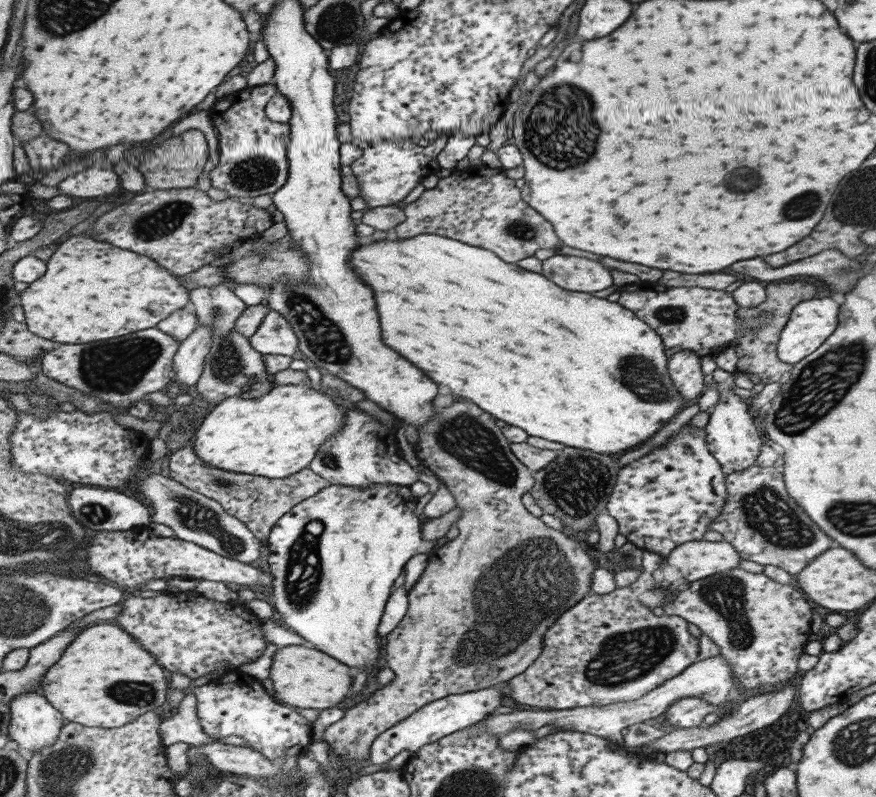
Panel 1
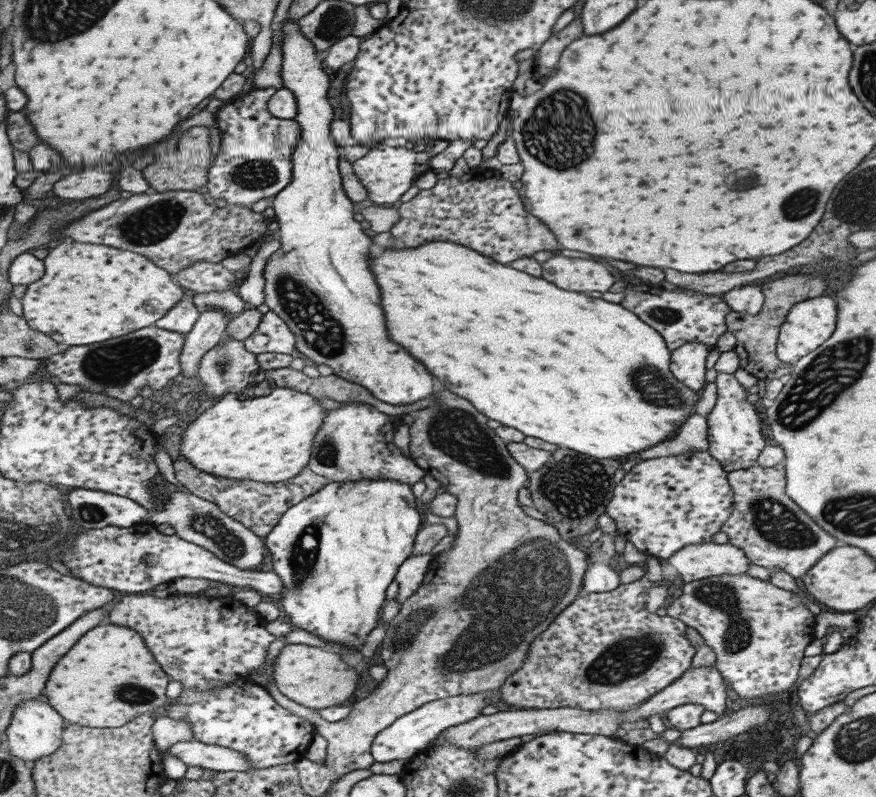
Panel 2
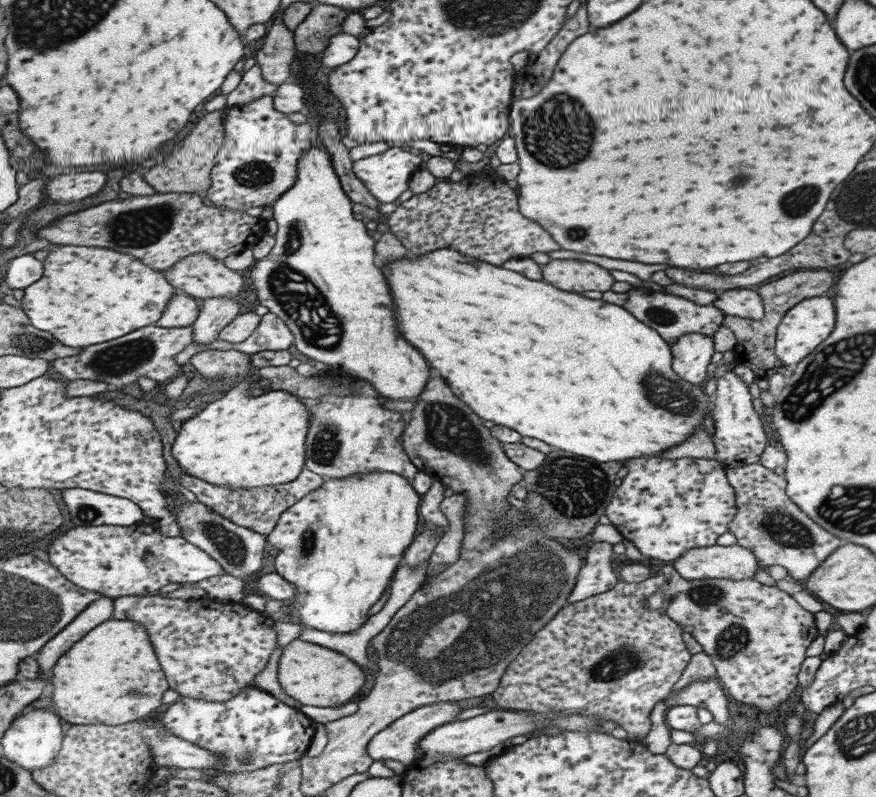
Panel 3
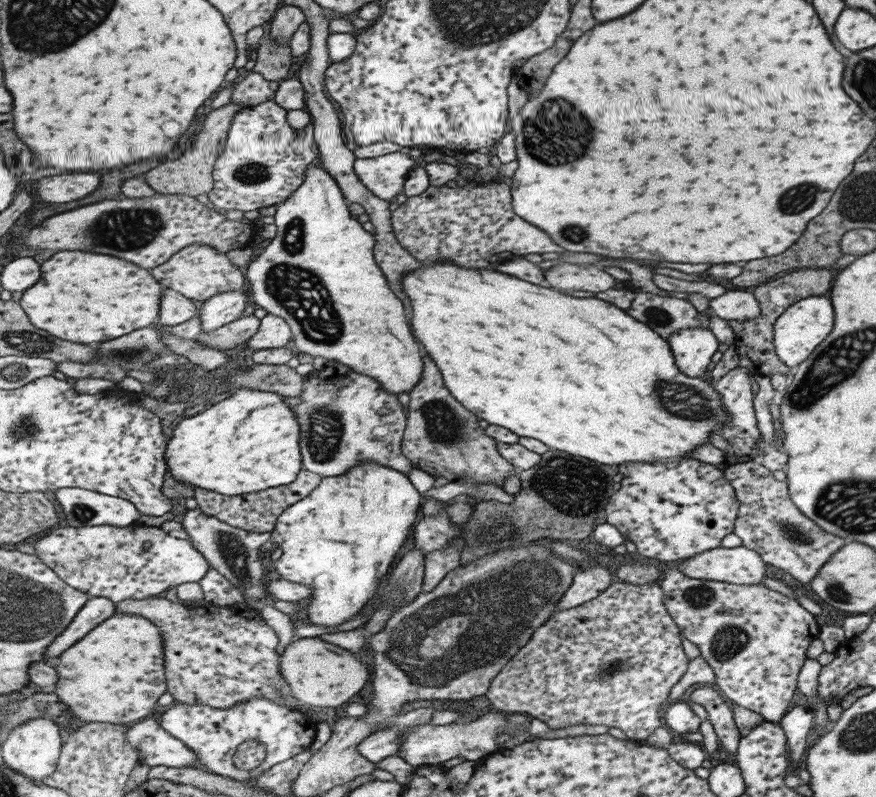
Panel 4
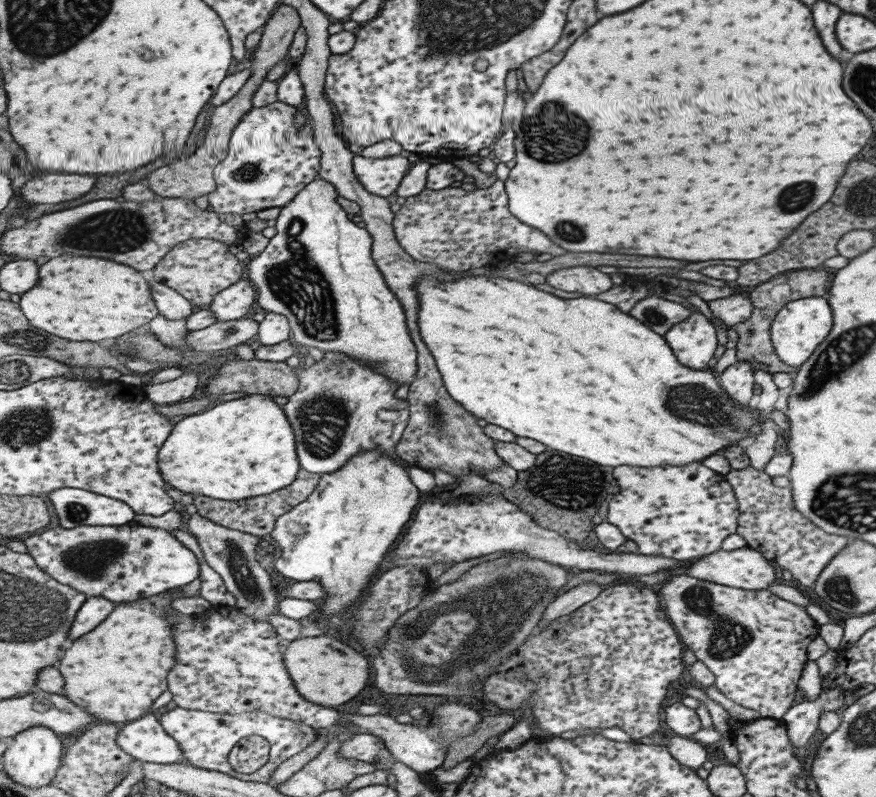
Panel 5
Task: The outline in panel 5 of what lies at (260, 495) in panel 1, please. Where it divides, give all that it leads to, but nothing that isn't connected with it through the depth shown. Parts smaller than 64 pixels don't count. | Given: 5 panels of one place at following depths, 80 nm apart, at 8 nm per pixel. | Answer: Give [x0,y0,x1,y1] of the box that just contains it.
[193,469,322,539]

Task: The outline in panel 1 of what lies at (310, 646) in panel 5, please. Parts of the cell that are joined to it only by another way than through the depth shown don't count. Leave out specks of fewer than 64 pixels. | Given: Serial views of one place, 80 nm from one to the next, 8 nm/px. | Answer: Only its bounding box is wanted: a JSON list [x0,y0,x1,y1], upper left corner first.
[269,646,354,711]

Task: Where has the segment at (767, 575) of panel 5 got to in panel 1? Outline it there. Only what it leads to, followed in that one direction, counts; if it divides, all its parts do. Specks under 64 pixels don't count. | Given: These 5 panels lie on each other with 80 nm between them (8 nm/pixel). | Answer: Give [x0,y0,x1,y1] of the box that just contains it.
[663,541,739,583]

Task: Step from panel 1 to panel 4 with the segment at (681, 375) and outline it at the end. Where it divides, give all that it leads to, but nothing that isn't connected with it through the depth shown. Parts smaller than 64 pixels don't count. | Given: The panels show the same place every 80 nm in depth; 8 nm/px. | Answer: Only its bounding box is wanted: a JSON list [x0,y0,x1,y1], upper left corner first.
[667,327,718,377]

